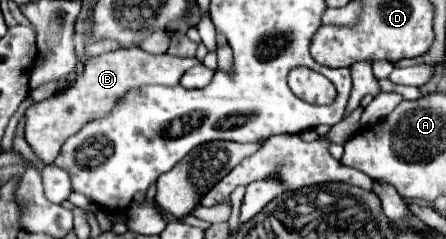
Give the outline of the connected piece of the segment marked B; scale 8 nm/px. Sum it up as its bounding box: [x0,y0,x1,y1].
[24,49,196,165]

